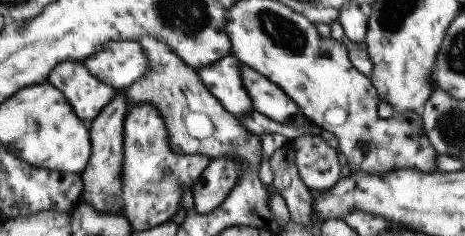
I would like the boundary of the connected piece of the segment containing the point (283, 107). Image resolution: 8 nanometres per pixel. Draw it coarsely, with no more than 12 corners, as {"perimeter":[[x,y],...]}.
{"perimeter":[[242,62],[240,80],[253,111],[272,121],[320,135],[274,83]]}

